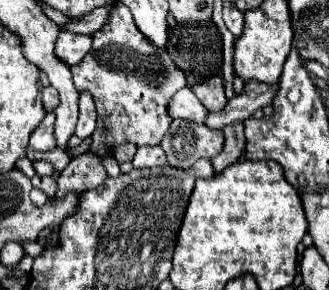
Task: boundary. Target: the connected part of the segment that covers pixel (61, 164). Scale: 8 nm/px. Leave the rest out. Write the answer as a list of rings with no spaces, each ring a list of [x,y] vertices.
[[[27,148],[27,158],[31,160],[31,162],[35,162],[35,160],[45,160],[45,162],[49,162],[51,166],[53,166],[53,178],[59,178],[59,174],[61,174],[61,170],[65,168],[65,164],[69,164],[69,156],[65,156],[65,152],[61,152],[59,148],[55,148],[55,150],[49,150],[49,152],[37,152],[37,150],[33,150],[33,148]]]

